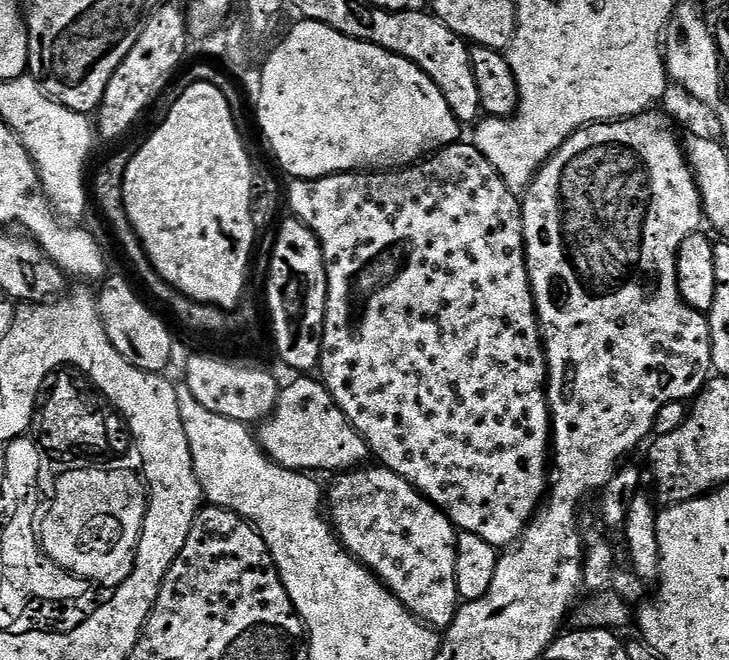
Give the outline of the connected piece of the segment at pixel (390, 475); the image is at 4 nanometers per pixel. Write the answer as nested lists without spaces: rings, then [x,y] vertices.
[[[361,466],[333,479],[336,481],[333,482],[332,489],[329,492],[327,489],[326,492],[330,523],[344,549],[376,575],[410,609],[412,615],[437,630],[447,630],[452,625],[456,609],[462,600],[458,582],[455,581],[458,529],[441,508],[437,508],[428,497],[421,496],[397,472],[383,466],[372,467]]]

